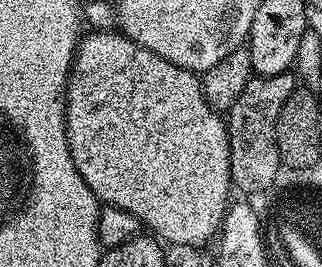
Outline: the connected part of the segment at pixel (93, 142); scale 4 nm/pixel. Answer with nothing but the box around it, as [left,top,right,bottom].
[65,30,231,247]

